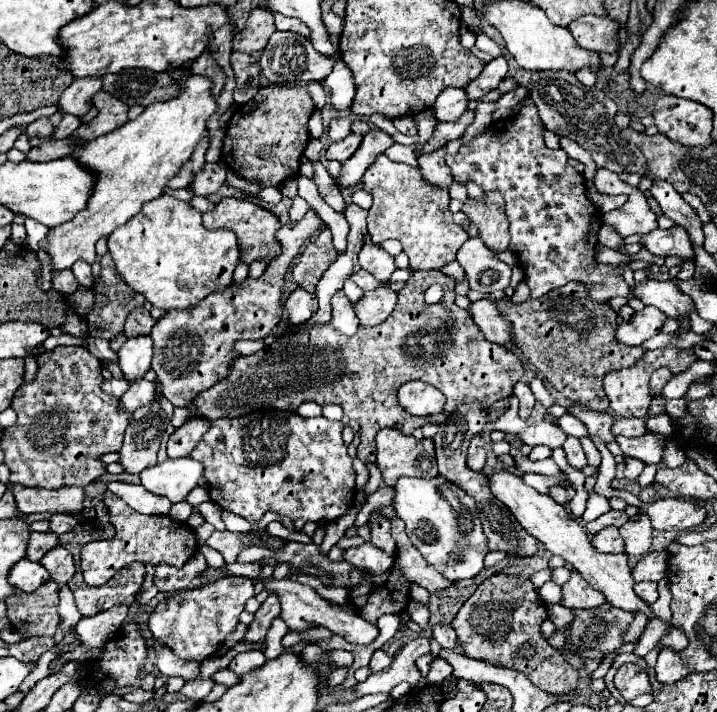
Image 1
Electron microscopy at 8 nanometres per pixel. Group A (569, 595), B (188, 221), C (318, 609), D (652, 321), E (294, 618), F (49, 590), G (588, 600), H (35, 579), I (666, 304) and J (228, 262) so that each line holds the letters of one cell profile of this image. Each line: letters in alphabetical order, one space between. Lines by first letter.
A G
B J
C E
D
F
H
I

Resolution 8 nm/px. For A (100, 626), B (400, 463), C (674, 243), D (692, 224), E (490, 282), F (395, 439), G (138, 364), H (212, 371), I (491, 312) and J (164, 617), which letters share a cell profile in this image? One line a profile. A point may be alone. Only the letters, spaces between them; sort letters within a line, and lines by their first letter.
A
B F
C
D
E
G
H
I
J

